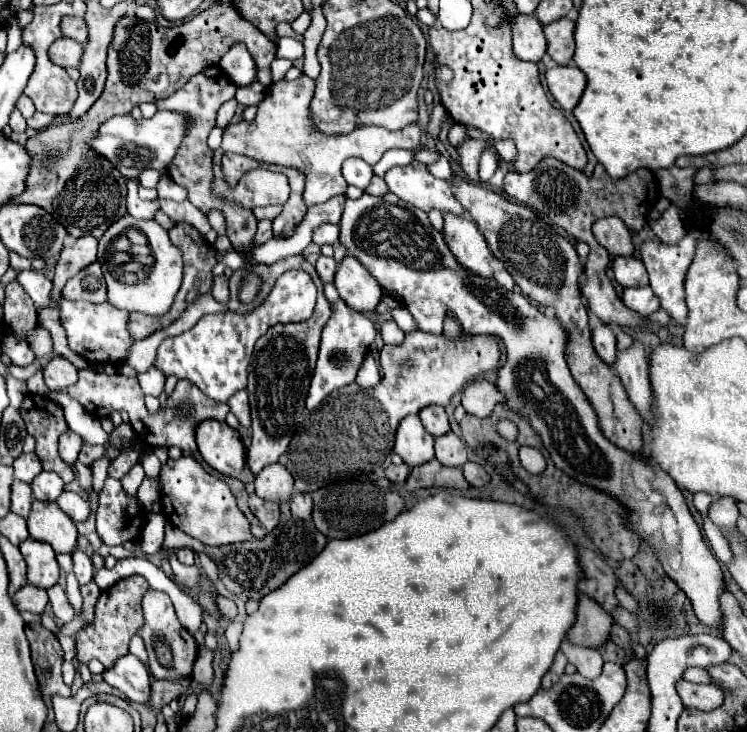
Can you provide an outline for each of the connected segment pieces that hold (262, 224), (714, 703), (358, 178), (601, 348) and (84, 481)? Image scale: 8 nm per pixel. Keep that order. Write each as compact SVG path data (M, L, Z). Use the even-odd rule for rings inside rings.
M267 219L259 221L255 234L255 245L260 246L267 240L272 239L272 237L274 237L272 233L272 221Z
M679 680L677 692L683 700L683 706L697 708L703 712L719 708L719 704L723 704L723 700L725 700L723 692L711 684L693 684L687 680Z
M347 158L343 162L343 176L345 176L347 184L365 190L373 178L373 168L367 162L363 162L361 158Z
M597 324L593 330L593 346L599 354L599 358L603 362L607 362L609 366L615 364L615 356L617 356L617 338L615 338L615 330L605 326L605 324Z
M79 460L73 466L75 466L75 472L77 472L77 480L81 482L81 488L91 490L91 470L85 464L81 464Z

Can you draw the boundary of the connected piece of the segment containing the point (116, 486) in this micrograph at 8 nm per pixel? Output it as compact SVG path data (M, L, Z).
M107 478L105 488L99 494L97 508L97 532L99 538L113 546L125 540L137 540L143 526L143 508L137 500L125 496L121 482Z

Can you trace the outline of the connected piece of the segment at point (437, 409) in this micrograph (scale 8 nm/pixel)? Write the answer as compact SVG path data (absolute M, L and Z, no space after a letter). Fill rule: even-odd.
M427 406L427 408L423 408L421 412L419 412L419 418L421 418L421 422L423 422L423 426L433 434L433 436L441 436L441 434L445 434L443 430L451 430L451 426L449 426L449 416L447 416L447 412L445 412L445 408L443 406Z

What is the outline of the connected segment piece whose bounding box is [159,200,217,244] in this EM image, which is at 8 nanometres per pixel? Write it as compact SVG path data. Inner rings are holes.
M159 200L159 204L161 204L161 210L163 210L167 216L171 216L175 222L187 222L187 224L195 226L195 228L205 236L205 240L207 240L209 244L215 242L217 234L215 234L215 230L209 226L207 216L205 216L201 210L197 210L189 200L185 200L185 202Z

